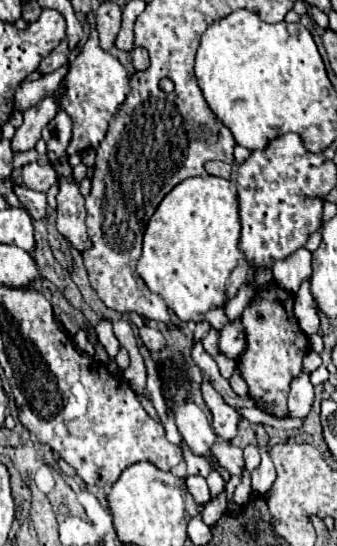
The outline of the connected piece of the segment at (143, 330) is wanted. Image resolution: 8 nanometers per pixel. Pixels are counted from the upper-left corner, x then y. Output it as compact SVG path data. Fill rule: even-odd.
M141 326L141 328L139 328L139 336L141 336L143 344L145 344L149 350L153 350L153 352L159 352L159 350L165 346L165 340L163 340L161 332L159 332L159 330L153 330L153 328L149 328L149 326Z

